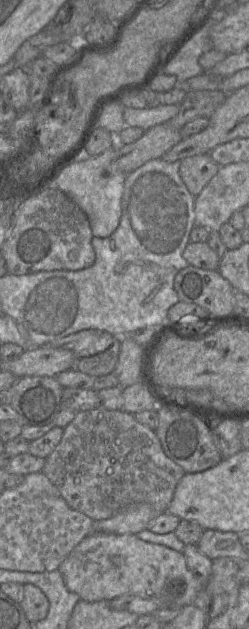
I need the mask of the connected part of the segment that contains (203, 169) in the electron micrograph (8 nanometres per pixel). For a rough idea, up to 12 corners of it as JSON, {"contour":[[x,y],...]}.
{"contour":[[209,154],[183,159],[179,174],[197,197],[218,173]]}

